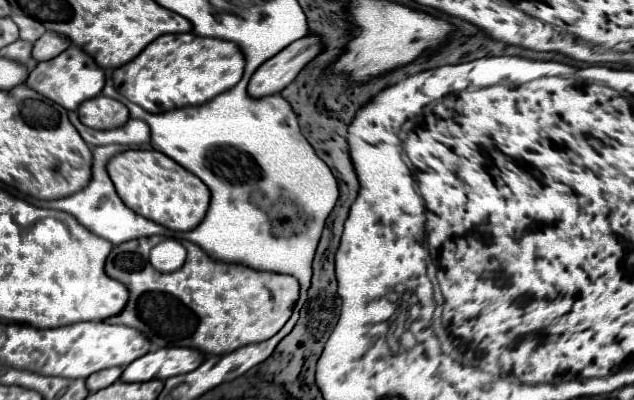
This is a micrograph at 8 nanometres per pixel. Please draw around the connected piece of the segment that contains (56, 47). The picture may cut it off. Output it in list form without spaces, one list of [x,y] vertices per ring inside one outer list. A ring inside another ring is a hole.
[[[48,31],[48,33],[44,33],[44,35],[34,43],[32,57],[34,57],[36,61],[48,61],[48,59],[54,59],[56,55],[60,55],[62,51],[66,51],[68,45],[72,45],[68,37],[56,35],[54,31]]]

